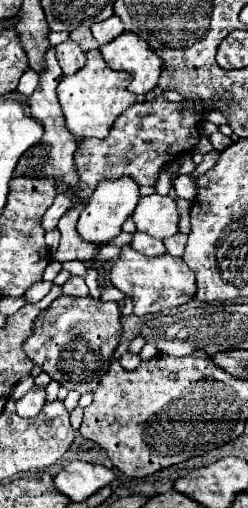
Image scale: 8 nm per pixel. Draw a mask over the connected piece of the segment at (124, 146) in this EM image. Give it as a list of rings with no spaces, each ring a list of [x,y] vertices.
[[[171,93],[171,97],[159,95],[153,101],[135,103],[127,109],[127,115],[121,117],[121,125],[111,129],[105,139],[83,137],[79,139],[79,147],[75,151],[75,169],[79,175],[79,195],[87,201],[95,187],[103,181],[117,181],[121,177],[131,177],[139,187],[155,185],[163,167],[177,159],[177,155],[191,151],[199,143],[199,125],[205,121],[205,115],[215,111],[215,103],[219,97],[213,97],[209,103],[199,103],[199,107],[185,105],[185,97],[179,93]]]

